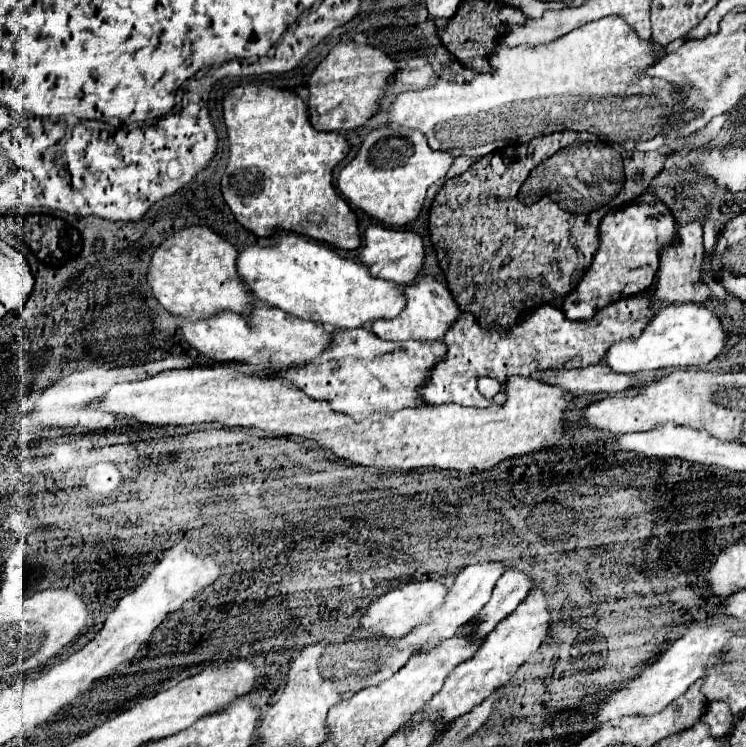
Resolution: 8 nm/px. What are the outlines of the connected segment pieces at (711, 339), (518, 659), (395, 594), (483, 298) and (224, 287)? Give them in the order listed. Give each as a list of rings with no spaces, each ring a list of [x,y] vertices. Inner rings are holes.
[[[666,304],[654,310],[652,316],[646,318],[646,326],[640,336],[632,336],[620,342],[614,342],[608,352],[604,354],[604,364],[608,364],[614,372],[622,374],[636,374],[636,372],[652,372],[660,368],[690,368],[690,366],[702,366],[714,360],[726,342],[726,332],[722,330],[720,318],[714,316],[706,306],[702,304]]]
[[[532,588],[528,596],[522,600],[522,604],[486,636],[478,652],[468,662],[452,670],[442,690],[434,694],[434,698],[424,706],[424,714],[418,712],[416,716],[412,716],[412,720],[414,722],[434,720],[436,716],[442,716],[444,722],[450,724],[458,716],[470,712],[476,704],[488,698],[496,688],[506,684],[512,678],[512,674],[540,648],[540,644],[544,642],[548,634],[548,628],[550,628],[548,594],[542,588]]]
[[[438,580],[406,582],[400,588],[394,588],[388,594],[380,596],[376,602],[372,602],[370,608],[366,610],[366,614],[362,616],[360,626],[366,630],[372,630],[376,634],[382,634],[386,638],[404,638],[418,624],[426,622],[436,608],[440,608],[444,604],[446,594],[448,594],[448,588]]]
[[[482,156],[470,166],[470,170],[460,174],[458,180],[450,180],[450,184],[436,194],[436,202],[430,206],[430,242],[440,268],[444,270],[448,290],[460,310],[472,312],[484,328],[508,328],[508,324],[520,316],[520,308],[562,300],[578,284],[598,248],[598,226],[606,208],[592,214],[572,214],[564,212],[552,200],[548,204],[526,204],[518,198],[518,188],[524,178],[526,176],[508,178],[496,174],[490,156]]]
[[[186,226],[168,234],[154,248],[146,280],[154,298],[172,314],[188,318],[212,316],[220,310],[248,314],[254,298],[236,276],[236,252],[236,246],[220,238],[208,226]]]

